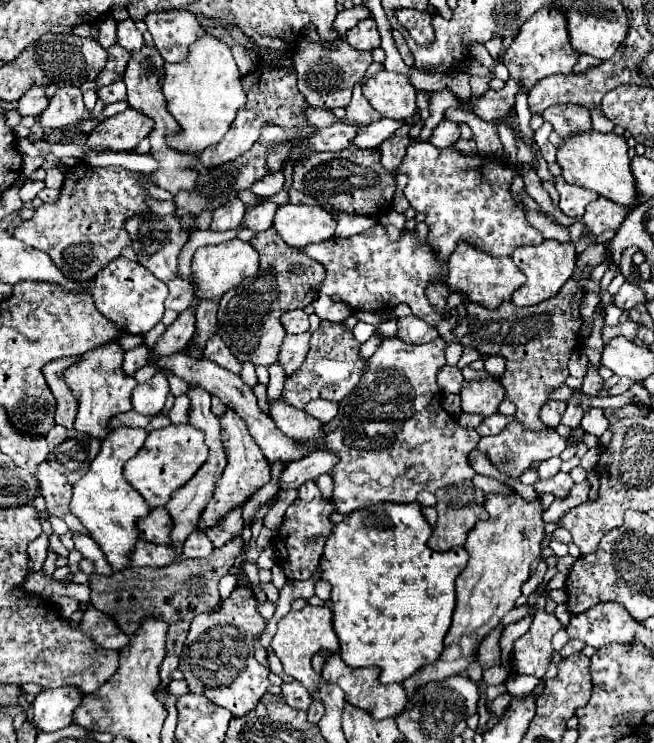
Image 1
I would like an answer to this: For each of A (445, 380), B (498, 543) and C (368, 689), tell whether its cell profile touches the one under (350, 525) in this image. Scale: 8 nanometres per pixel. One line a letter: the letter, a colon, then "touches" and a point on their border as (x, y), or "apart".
A: apart
B: touches (452, 616)
C: touches (367, 666)

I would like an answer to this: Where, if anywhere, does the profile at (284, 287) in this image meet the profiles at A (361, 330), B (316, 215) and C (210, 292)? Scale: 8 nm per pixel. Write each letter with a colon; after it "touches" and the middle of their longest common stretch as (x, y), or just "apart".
A: apart
B: touches (283, 239)
C: touches (247, 277)

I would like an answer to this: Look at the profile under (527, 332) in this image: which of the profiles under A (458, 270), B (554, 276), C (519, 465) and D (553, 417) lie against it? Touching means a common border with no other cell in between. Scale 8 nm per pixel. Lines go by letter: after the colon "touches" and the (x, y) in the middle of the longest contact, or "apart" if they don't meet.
A: touches (489, 307)
B: touches (541, 301)
C: touches (526, 424)
D: touches (539, 411)

